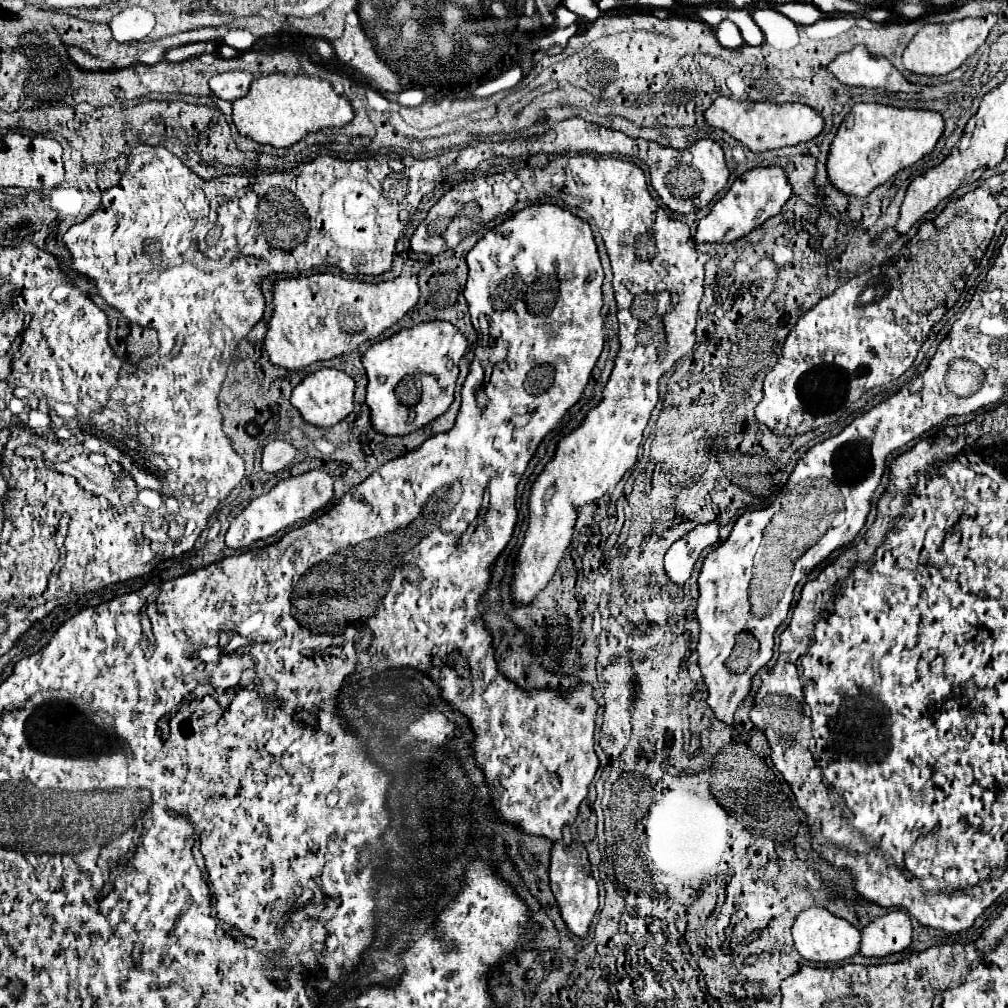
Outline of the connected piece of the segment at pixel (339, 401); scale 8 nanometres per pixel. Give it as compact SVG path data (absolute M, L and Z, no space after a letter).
M323 368L309 374L301 384L293 388L291 404L301 412L305 422L321 428L331 428L353 412L353 392L355 392L353 378L349 378L345 372Z

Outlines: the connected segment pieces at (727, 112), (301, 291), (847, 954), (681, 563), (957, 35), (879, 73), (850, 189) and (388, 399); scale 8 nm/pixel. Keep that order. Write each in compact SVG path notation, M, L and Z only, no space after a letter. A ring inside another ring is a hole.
M719 96L709 106L709 110L705 112L705 120L715 128L725 130L729 136L733 136L743 146L747 146L751 152L765 152L773 148L795 146L799 142L809 142L821 134L825 124L821 114L807 104L799 104L799 102L771 104L771 102L751 102L751 100L743 102L727 96Z
M335 274L299 276L273 282L273 314L267 322L263 346L271 364L303 370L317 360L329 360L359 348L399 322L419 298L417 276L399 276L379 284L345 280Z
M821 906L807 908L799 912L795 924L793 924L793 942L797 952L815 964L839 964L859 952L859 930L851 926L847 920L833 916L829 910Z
M699 524L689 534L679 538L665 554L665 572L675 584L685 584L693 572L693 566L699 554L717 544L719 540L719 524Z
M989 14L985 18L965 18L951 24L925 24L913 36L913 40L903 52L905 70L915 72L915 74L927 74L927 76L939 76L939 74L949 74L957 70L985 42L995 22L997 22L997 16Z
M855 46L851 52L839 54L827 70L845 86L883 88L889 92L917 92L917 86L907 82L893 64L883 56L871 56L867 48Z
M855 104L831 142L829 180L845 194L867 196L873 188L891 180L903 168L929 154L945 132L945 120L935 110L893 108L883 104Z
M423 322L373 344L361 358L369 378L367 406L371 408L373 428L387 436L403 436L445 414L453 402L459 360L467 346L467 338L451 322ZM417 380L421 382L419 404Z

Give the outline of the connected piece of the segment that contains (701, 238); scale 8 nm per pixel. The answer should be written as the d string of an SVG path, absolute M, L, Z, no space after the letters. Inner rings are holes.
M767 166L767 168L753 168L739 176L729 192L711 208L711 212L699 222L695 240L697 242L733 242L753 228L759 228L767 218L781 212L783 204L791 198L793 190L781 166Z

